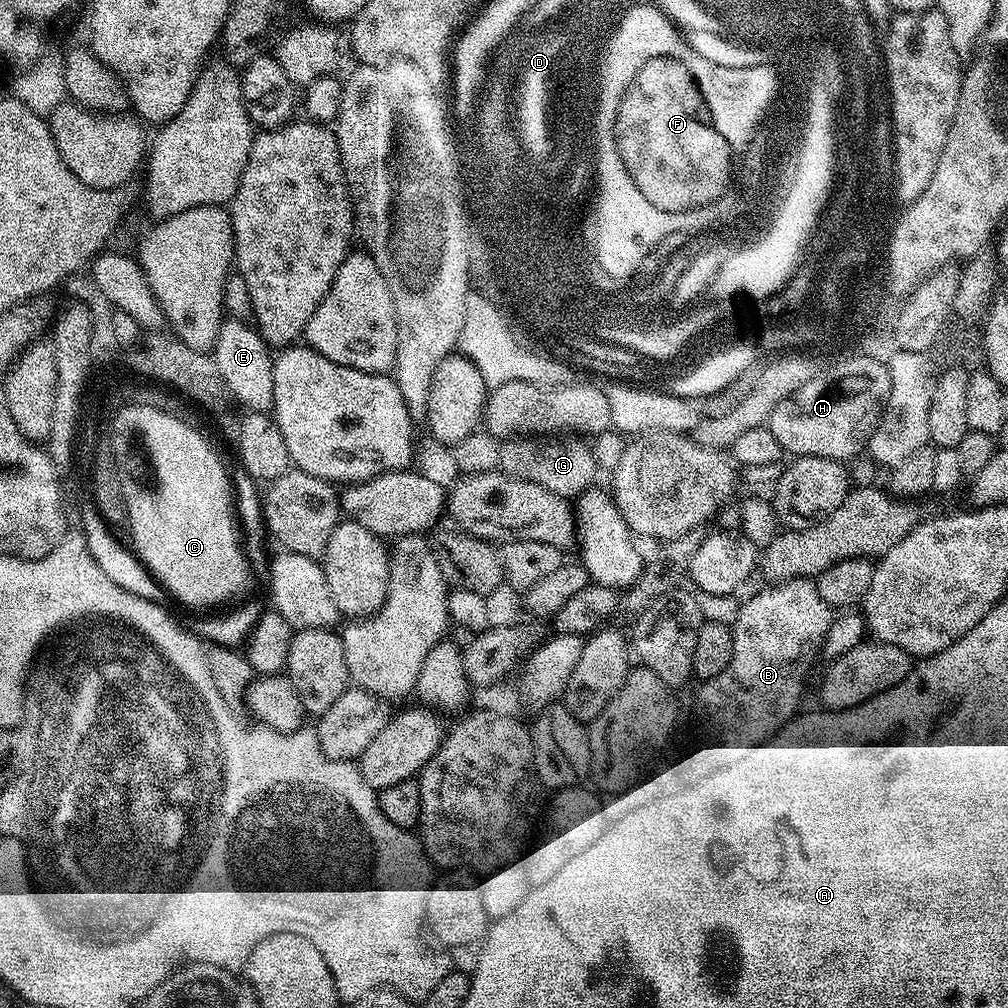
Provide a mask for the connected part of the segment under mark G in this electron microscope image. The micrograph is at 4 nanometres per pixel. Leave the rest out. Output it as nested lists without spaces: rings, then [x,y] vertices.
[[[508,438],[500,445],[499,471],[505,476],[513,476],[519,480],[529,480],[554,494],[565,498],[575,498],[586,489],[593,487],[592,480],[598,475],[596,459],[591,447],[580,438]]]

